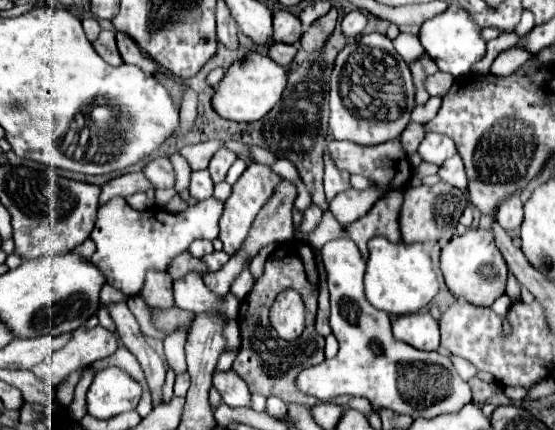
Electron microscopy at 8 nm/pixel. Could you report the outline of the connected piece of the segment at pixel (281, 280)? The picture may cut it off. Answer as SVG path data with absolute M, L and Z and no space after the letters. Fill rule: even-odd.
M292 239L286 243L280 243L274 253L284 253L282 257L268 257L264 265L264 273L256 279L252 291L242 299L240 305L240 339L242 347L234 359L232 369L244 379L250 393L258 393L264 397L276 395L282 401L290 403L304 403L304 405L318 405L320 401L308 395L302 395L294 383L298 377L298 371L304 371L306 367L318 365L324 361L324 337L316 333L314 319L316 319L316 299L318 299L318 269L316 269L316 257L310 245L302 243L300 239ZM284 289L296 289L300 295L304 295L306 301L310 301L310 323L306 325L306 331L296 341L284 341L276 335L276 331L270 327L270 307L274 303L274 297Z

